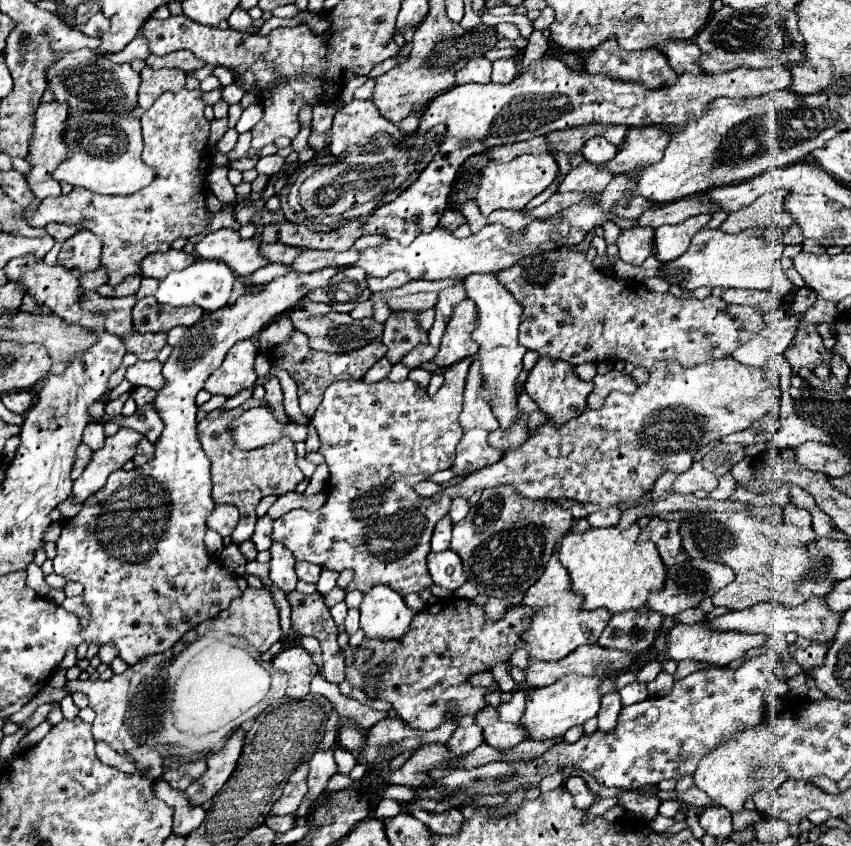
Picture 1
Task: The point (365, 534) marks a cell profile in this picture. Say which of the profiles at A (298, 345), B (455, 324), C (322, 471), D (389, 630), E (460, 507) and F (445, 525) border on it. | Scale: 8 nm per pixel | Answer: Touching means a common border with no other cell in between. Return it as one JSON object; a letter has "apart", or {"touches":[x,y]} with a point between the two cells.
{"A":{"touches":[328,386]},"B":{"touches":[458,362]},"C":{"touches":[329,475]},"D":{"touches":[387,586]},"E":{"touches":[449,507]},"F":{"touches":[433,531]}}

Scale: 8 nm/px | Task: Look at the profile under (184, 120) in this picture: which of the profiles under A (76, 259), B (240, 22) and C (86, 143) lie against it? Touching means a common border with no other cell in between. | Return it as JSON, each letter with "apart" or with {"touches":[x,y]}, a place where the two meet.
{"A":{"touches":[100,237]},"B":"apart","C":{"touches":[142,161]}}

